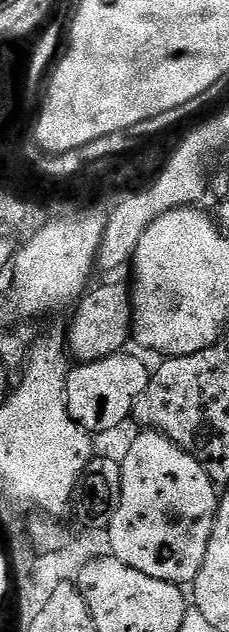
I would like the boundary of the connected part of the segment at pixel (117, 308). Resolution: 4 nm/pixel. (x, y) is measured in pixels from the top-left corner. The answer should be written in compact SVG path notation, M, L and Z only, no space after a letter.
M102 284L92 288L77 301L74 317L70 320L70 332L65 333L69 355L84 364L115 356L127 347L126 340L128 344L132 336L131 289L122 284Z

